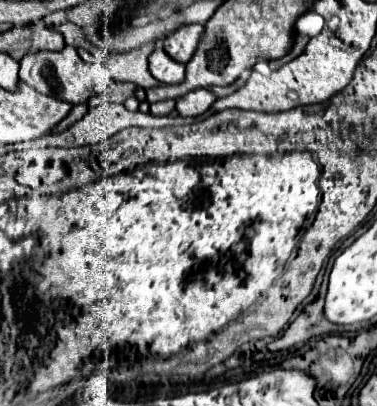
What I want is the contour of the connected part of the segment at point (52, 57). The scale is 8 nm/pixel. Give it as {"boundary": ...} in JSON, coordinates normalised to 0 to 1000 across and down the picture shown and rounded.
{"boundary":[[[175,113],[159,128],[101,128],[74,133],[53,153],[48,187],[58,202],[69,202],[80,217],[101,222],[106,232],[122,232],[133,241],[159,241],[164,251],[186,251],[191,261],[233,251],[244,236],[276,232],[286,217],[286,177],[255,158],[228,158],[207,138],[202,118]]]}

